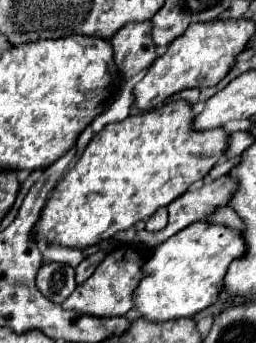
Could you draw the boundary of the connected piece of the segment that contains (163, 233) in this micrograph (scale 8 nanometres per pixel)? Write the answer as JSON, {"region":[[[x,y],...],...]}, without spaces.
{"region":[[[225,175],[225,177],[215,179],[209,185],[203,185],[197,191],[185,191],[181,197],[177,197],[173,203],[167,205],[169,223],[165,229],[161,229],[157,233],[149,233],[149,231],[137,233],[135,229],[131,229],[117,237],[127,243],[143,241],[143,243],[149,243],[151,247],[155,247],[157,243],[163,243],[177,231],[185,229],[187,225],[191,225],[195,221],[203,221],[209,213],[213,213],[215,207],[227,205],[233,189],[235,189],[235,181],[229,175]]]}

